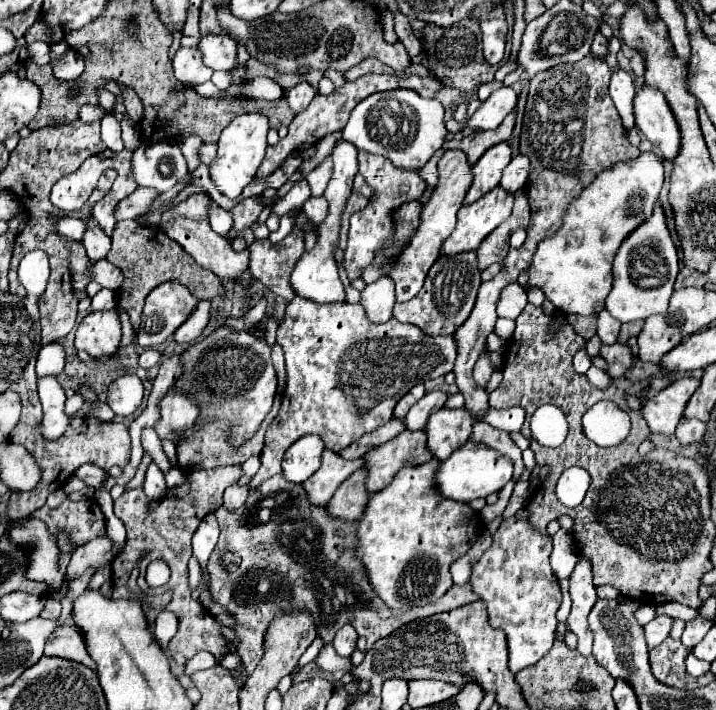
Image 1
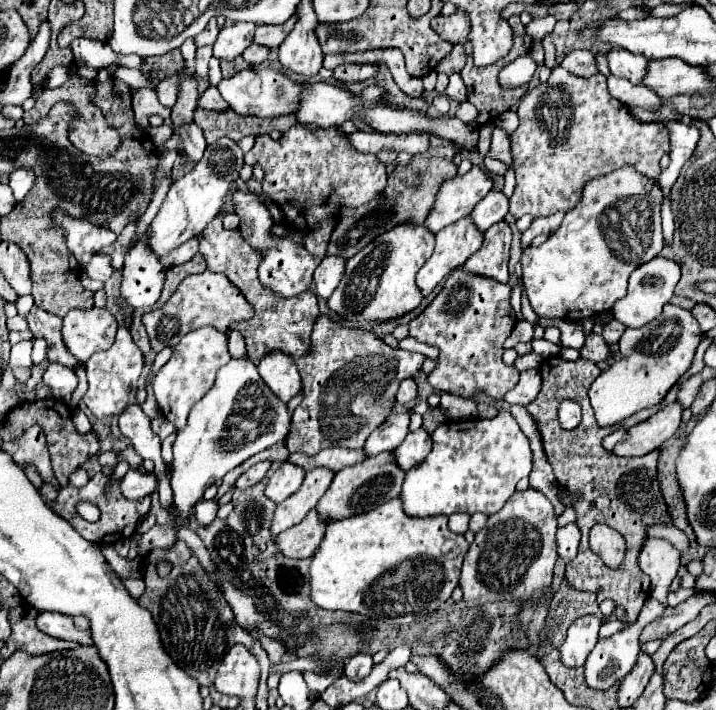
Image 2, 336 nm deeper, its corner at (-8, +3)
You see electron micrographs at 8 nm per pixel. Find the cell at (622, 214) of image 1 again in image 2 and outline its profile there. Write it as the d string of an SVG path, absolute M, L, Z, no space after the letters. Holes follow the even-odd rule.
M623 166L603 178L589 182L583 188L583 200L567 212L563 224L549 236L549 240L537 248L529 246L523 250L521 264L527 298L537 316L581 322L611 310L613 304L627 294L627 280L631 272L643 262L655 258L661 248L661 190L655 180L641 176L633 166ZM609 242L621 244L621 252L625 254L617 254Z

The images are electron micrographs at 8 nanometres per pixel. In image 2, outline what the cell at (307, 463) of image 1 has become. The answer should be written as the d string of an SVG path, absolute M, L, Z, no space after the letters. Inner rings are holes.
M283 462L281 468L275 470L275 474L269 478L269 482L265 486L265 496L269 500L273 500L275 504L283 502L285 498L289 498L291 494L295 494L299 490L303 478L305 478L305 470L301 470L295 464Z

